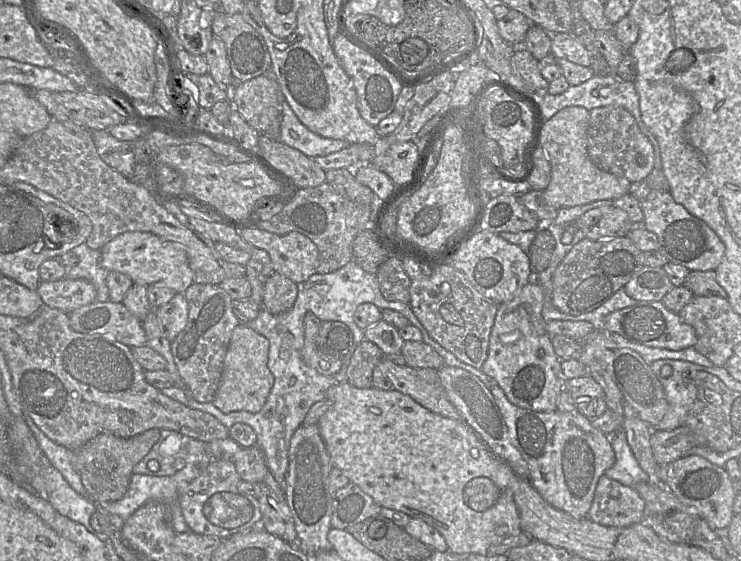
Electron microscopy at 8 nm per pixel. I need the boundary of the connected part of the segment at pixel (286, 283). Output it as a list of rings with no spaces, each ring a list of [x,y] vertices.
[[[273,272],[264,286],[263,308],[277,315],[290,310],[297,298],[297,284]]]

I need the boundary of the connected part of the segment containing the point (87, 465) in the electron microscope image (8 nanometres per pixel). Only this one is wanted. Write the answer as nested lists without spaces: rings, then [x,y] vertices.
[[[158,428],[132,438],[120,438],[102,433],[73,451],[73,466],[77,470],[89,497],[97,502],[120,500],[128,490],[133,468],[150,452],[161,436]]]

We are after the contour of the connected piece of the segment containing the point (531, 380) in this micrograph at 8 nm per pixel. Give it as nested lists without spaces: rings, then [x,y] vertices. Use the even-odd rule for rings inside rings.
[[[533,277],[515,298],[499,304],[490,334],[488,356],[481,370],[500,386],[512,404],[536,412],[553,412],[557,410],[557,401],[565,382],[559,378],[559,369],[562,360],[556,355],[553,349],[552,336],[547,332],[547,322],[542,317],[543,303],[543,290],[534,281]],[[540,349],[544,351],[542,357],[539,356]]]

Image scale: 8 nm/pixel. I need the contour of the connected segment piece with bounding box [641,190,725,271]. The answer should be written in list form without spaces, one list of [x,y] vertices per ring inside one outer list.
[[[651,190],[647,198],[641,201],[641,206],[644,213],[643,225],[657,236],[658,251],[668,262],[685,266],[690,271],[717,269],[725,253],[724,243],[705,222],[677,203],[670,192]]]

